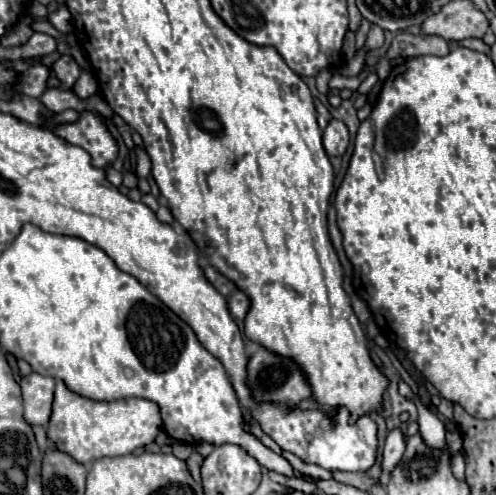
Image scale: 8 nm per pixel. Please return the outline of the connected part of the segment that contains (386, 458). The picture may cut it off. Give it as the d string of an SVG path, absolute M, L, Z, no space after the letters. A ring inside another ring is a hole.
M390 431L388 437L386 437L386 445L384 445L384 451L382 451L382 477L388 477L394 467L400 463L402 459L402 453L404 453L404 435L402 431Z

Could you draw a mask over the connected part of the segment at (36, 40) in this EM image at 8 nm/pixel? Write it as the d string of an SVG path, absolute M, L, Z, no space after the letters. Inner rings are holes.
M34 33L24 47L14 47L12 49L16 59L20 59L20 57L24 57L24 59L44 57L44 55L50 55L54 51L56 51L56 41L54 41L54 37L50 37L46 33Z

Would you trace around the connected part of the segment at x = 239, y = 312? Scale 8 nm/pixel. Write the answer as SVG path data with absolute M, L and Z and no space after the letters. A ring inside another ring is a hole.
M234 291L230 297L228 297L228 311L230 315L236 319L236 321L242 321L246 311L250 307L250 301L248 297L242 293L242 291Z

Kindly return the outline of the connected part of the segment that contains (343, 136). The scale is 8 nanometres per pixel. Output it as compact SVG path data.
M332 119L328 123L328 127L324 129L322 136L323 147L326 149L326 153L330 157L344 155L344 151L348 147L348 141L350 141L350 137L348 137L346 125L342 121L338 121L338 119Z

